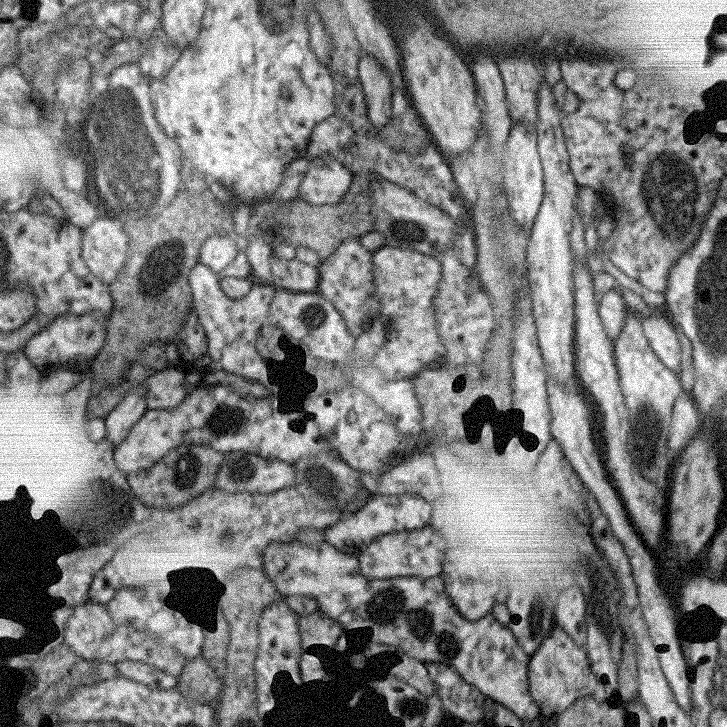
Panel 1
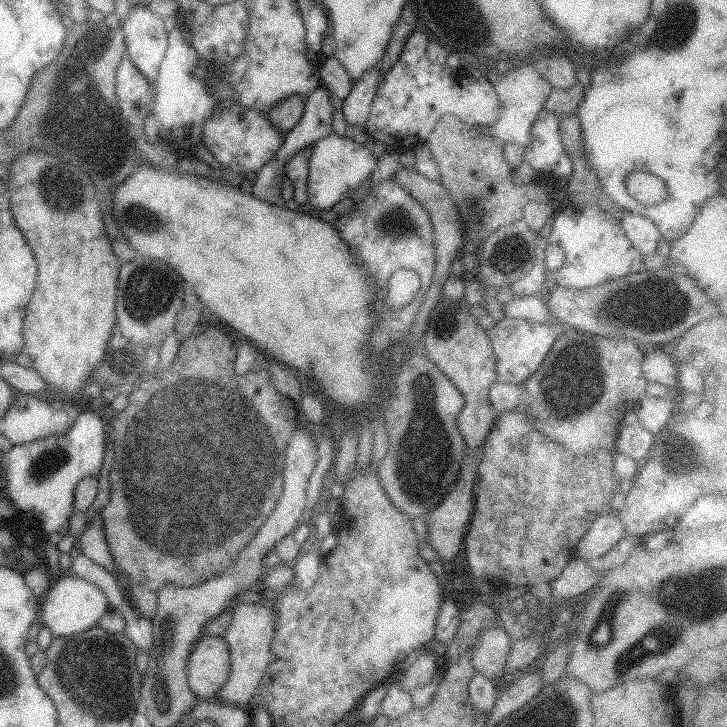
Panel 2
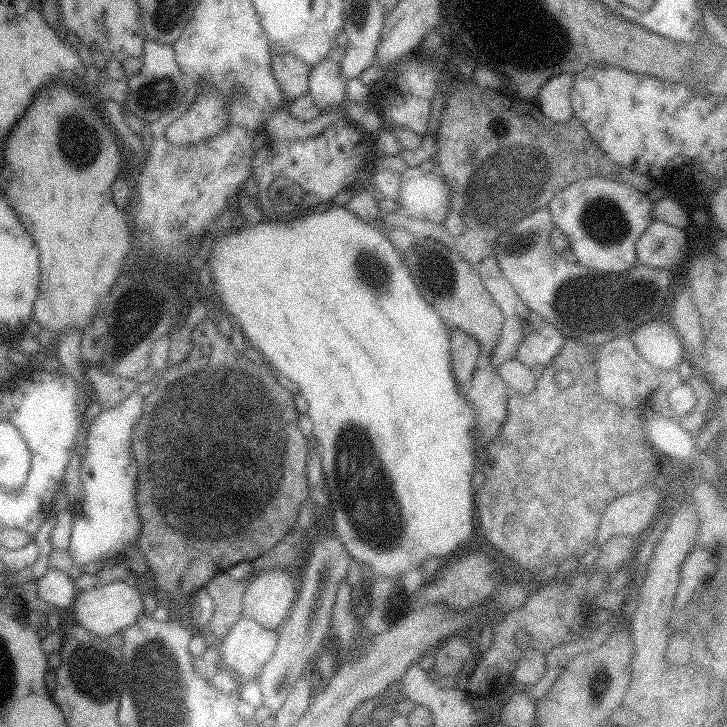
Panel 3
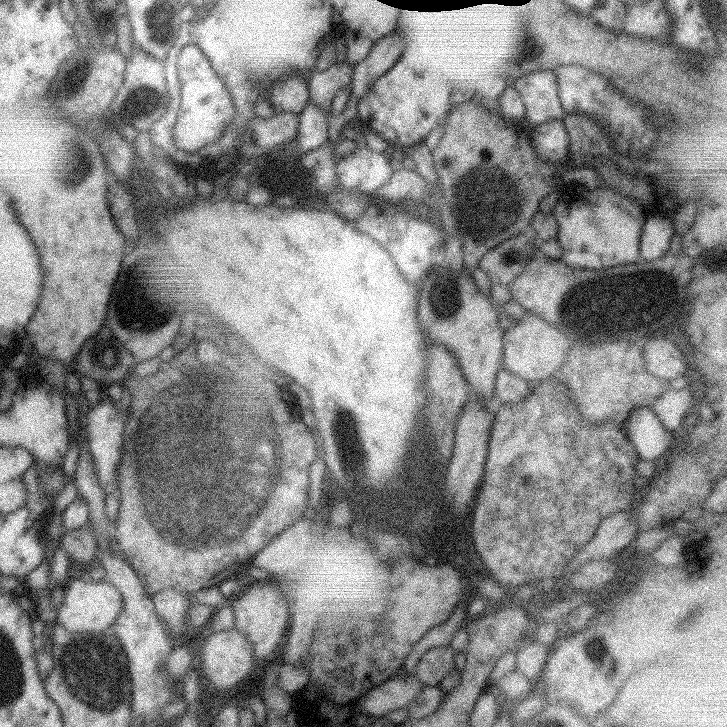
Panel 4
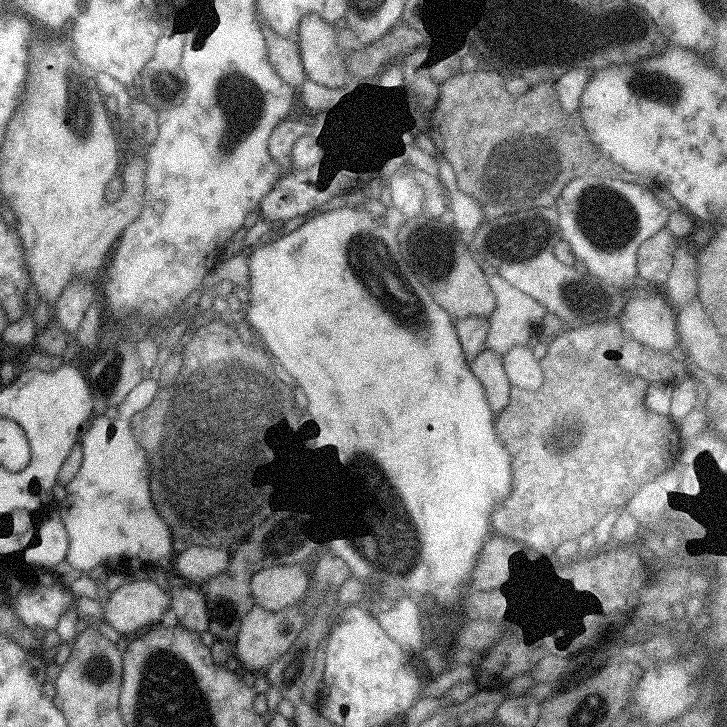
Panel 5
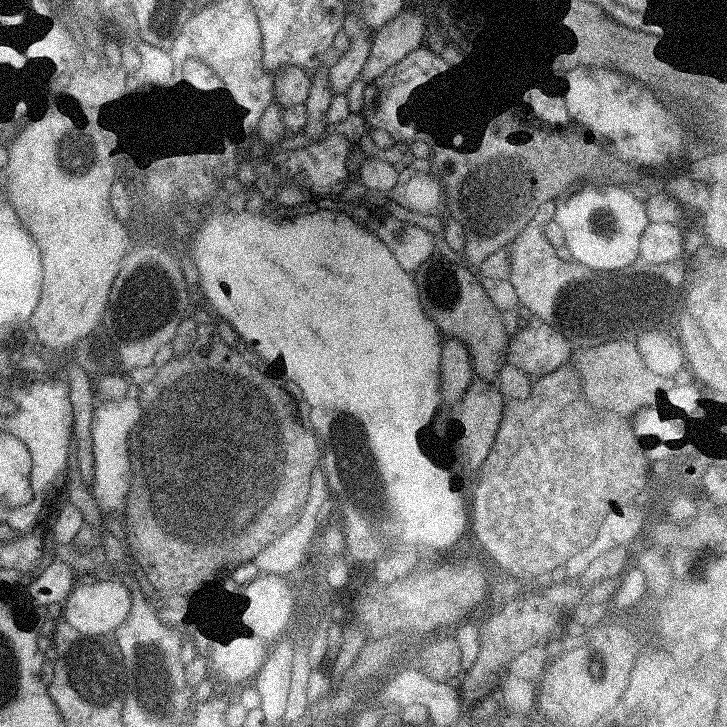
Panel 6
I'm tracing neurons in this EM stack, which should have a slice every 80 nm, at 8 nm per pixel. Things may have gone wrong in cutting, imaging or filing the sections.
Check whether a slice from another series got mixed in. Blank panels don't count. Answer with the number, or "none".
1

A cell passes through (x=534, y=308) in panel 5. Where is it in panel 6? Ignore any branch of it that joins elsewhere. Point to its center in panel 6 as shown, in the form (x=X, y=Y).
(x=502, y=292)

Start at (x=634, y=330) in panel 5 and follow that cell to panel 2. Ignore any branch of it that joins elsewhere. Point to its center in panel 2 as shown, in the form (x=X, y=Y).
(x=657, y=367)

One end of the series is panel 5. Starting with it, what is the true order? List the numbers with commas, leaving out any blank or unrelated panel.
5, 3, 6, 4, 2

